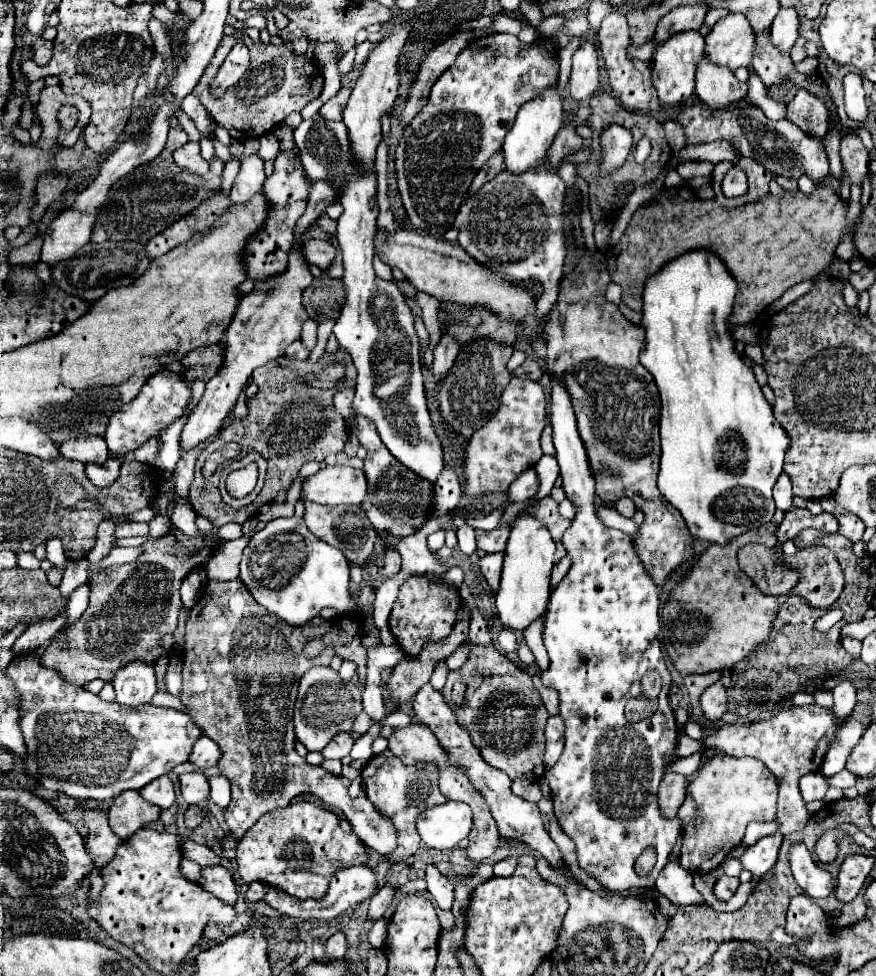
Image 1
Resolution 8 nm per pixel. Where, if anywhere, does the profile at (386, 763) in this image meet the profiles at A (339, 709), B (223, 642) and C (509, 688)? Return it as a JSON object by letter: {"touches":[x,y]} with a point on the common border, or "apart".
{"A":"apart","B":{"touches":[384,818]},"C":"apart"}

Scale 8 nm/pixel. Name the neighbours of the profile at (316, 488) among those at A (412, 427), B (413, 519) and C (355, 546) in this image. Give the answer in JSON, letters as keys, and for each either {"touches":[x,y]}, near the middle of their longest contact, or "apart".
{"A":"apart","B":{"touches":[366,487]},"C":{"touches":[332,505]}}

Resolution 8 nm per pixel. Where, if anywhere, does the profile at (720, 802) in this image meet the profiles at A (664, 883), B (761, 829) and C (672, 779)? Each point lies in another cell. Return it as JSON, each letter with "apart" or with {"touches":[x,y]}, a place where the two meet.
{"A":{"touches":[684,868]},"B":{"touches":[755,821]},"C":{"touches":[683,800]}}

